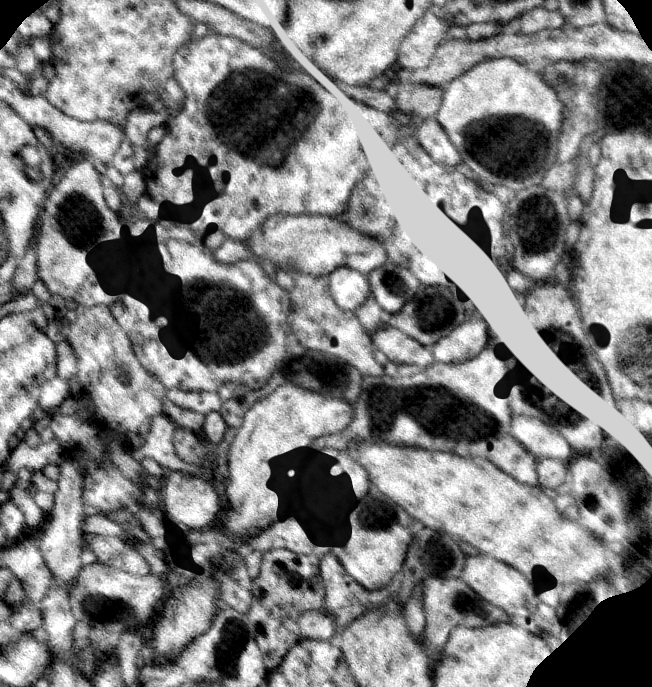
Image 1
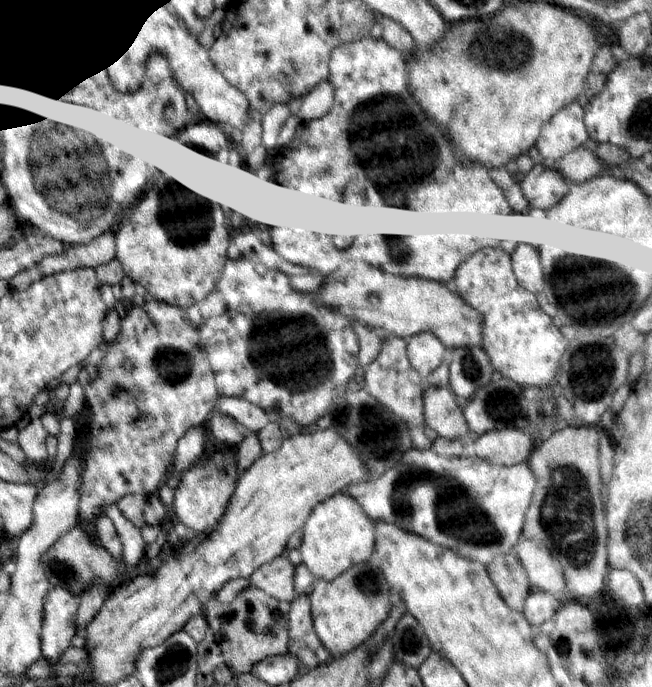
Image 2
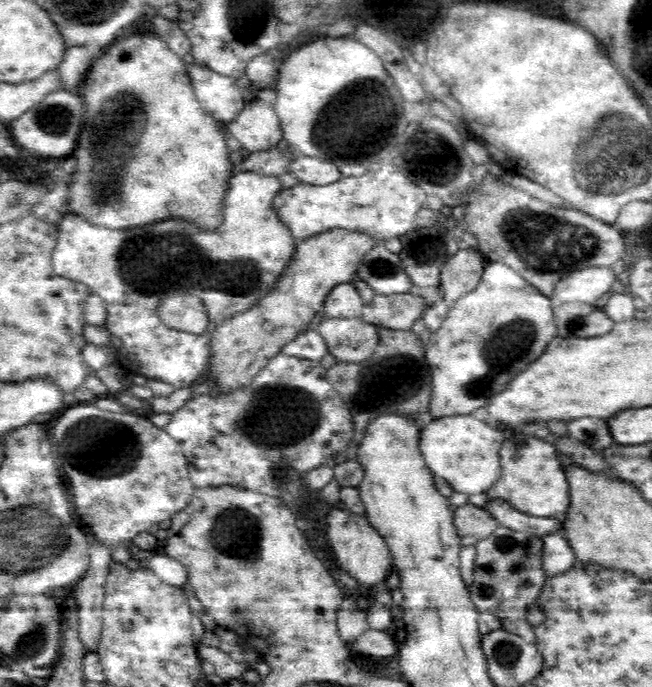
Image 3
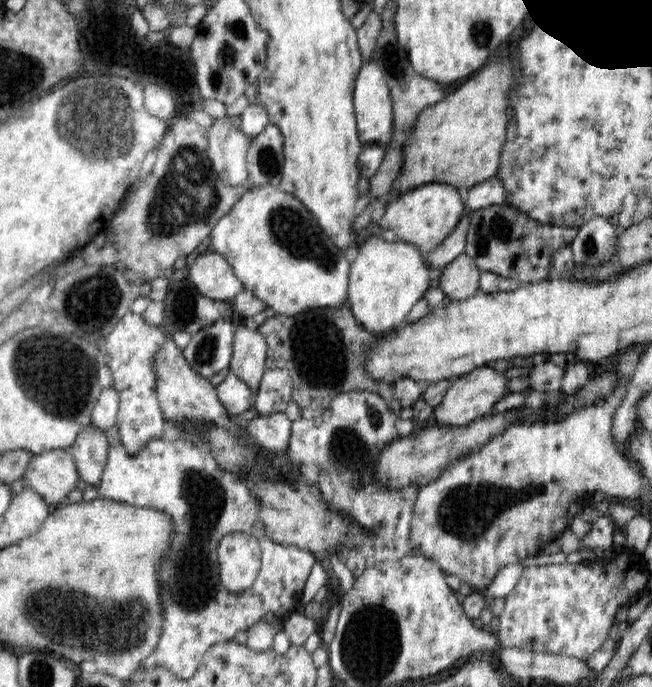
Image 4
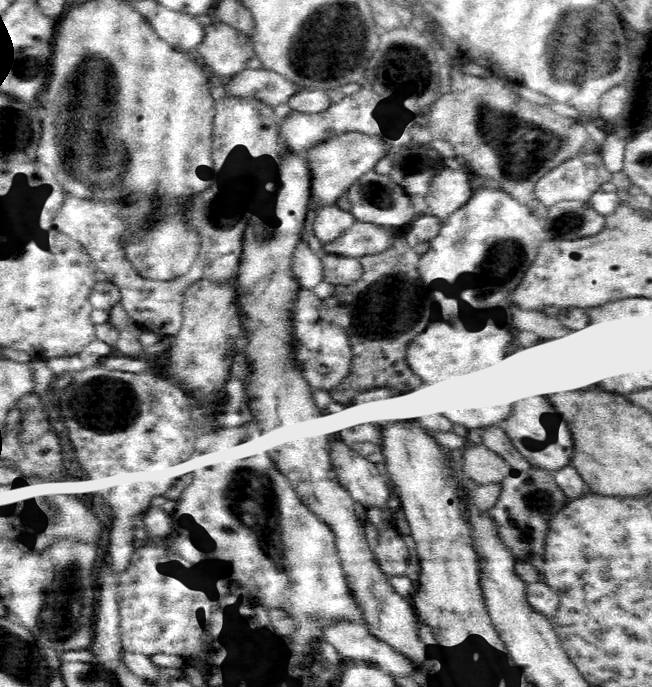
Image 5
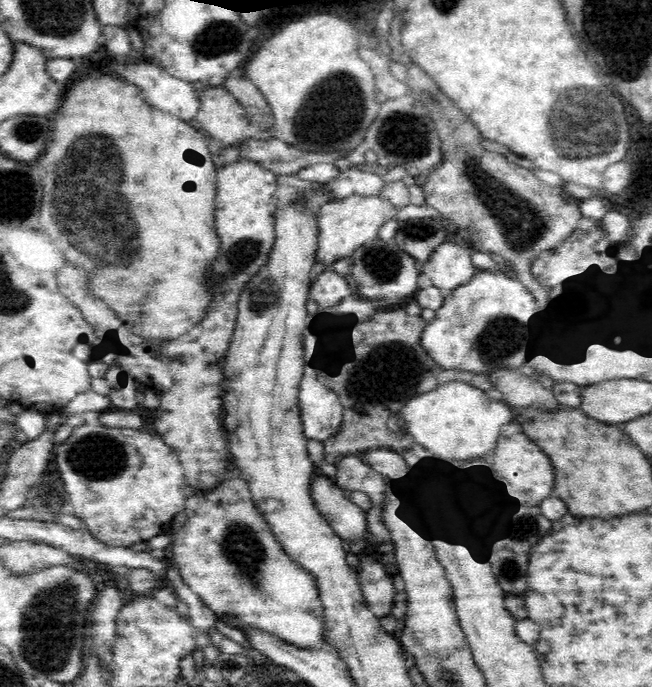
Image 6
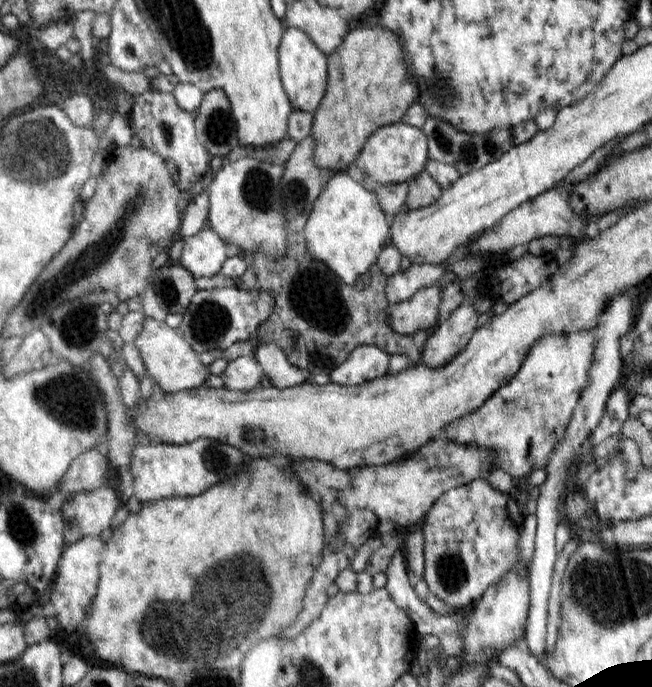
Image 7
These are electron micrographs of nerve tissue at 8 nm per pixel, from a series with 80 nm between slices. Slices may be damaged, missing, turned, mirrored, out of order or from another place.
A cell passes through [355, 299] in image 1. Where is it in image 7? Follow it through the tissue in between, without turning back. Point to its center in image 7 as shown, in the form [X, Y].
[243, 373]

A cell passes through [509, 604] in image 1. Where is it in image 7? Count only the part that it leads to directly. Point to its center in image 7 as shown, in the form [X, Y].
[303, 74]

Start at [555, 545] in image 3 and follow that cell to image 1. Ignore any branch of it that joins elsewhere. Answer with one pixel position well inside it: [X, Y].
[321, 625]

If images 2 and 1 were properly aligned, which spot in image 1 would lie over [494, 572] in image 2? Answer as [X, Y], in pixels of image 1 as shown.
[500, 457]

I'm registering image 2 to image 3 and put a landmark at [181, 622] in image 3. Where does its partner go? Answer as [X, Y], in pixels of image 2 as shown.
[67, 355]

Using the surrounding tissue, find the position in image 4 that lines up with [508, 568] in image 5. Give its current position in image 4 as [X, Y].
[556, 265]

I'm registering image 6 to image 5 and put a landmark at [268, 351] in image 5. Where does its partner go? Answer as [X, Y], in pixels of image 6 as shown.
[263, 417]

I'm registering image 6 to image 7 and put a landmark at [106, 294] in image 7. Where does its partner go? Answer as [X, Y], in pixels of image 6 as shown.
[431, 163]

